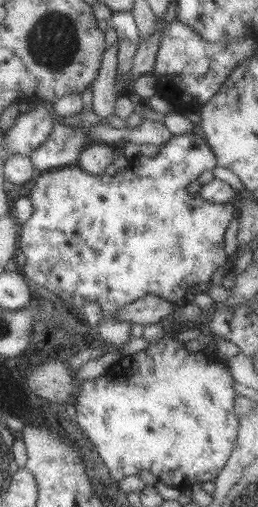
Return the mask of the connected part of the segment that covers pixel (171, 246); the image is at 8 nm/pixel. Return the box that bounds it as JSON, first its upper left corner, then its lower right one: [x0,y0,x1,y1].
[17,132,235,356]

